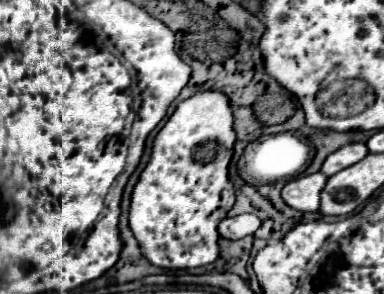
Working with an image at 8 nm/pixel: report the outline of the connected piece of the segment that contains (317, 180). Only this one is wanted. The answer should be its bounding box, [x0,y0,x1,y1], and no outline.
[282,172,328,212]

